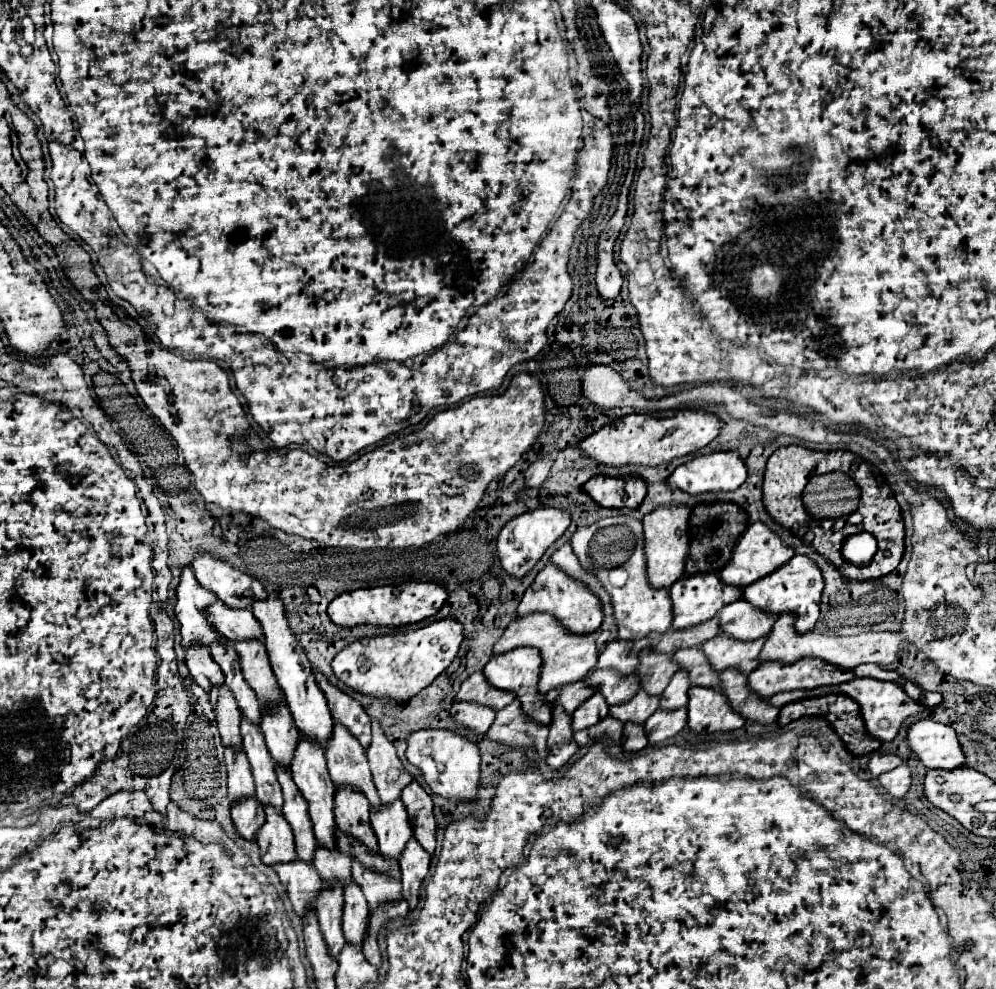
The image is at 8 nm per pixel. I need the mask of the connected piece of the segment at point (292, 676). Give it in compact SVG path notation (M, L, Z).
M275 594L267 596L265 600L255 598L255 602L251 604L251 612L255 614L259 624L263 626L265 644L267 644L267 652L269 652L273 672L277 676L277 682L279 682L281 690L285 692L287 706L289 706L289 710L295 718L295 724L297 724L299 732L309 736L311 740L319 742L321 746L327 746L327 742L331 738L331 730L333 730L333 718L331 718L331 712L327 708L325 694L315 682L311 664L307 662L307 656L303 654L303 646L299 646L299 638L295 638L295 634L291 634L291 628L289 628L287 616L285 616L285 606L283 606L281 598L275 596Z

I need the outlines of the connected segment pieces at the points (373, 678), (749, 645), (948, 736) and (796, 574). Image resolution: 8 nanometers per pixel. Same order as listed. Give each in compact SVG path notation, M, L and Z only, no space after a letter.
M445 618L405 634L381 634L355 640L333 658L331 666L335 676L357 692L373 698L407 700L429 686L437 674L441 674L455 660L463 638L463 626L455 618Z
M719 634L707 640L701 646L701 650L705 652L711 666L717 672L727 670L727 668L737 668L743 674L749 674L759 666L759 650L763 648L765 640L767 636L745 642L745 640L735 640L727 634Z
M921 720L909 728L909 744L929 770L955 770L965 766L965 754L951 726Z
M797 554L795 558L791 558L791 562L787 562L787 566L781 566L779 570L775 570L775 574L769 574L757 582L753 582L751 586L747 586L743 590L743 598L747 602L751 602L753 606L773 612L773 614L781 614L781 612L797 612L797 622L795 628L803 634L813 630L817 618L819 618L819 604L821 604L821 594L823 594L823 574L819 570L819 566L803 556Z

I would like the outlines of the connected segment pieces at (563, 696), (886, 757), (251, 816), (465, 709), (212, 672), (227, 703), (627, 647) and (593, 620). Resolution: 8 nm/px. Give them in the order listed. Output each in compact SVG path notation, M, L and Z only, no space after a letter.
M579 680L579 682L567 684L567 686L559 686L555 690L549 690L545 694L545 700L553 706L561 704L567 714L573 714L577 710L577 706L583 704L593 694L595 694L595 690L591 690L591 686L583 686L583 680Z
M873 752L869 758L869 770L873 776L881 776L893 768L897 768L903 760L895 754L887 754L887 752Z
M255 796L235 802L235 806L231 806L231 816L233 816L233 824L239 836L247 840L255 840L255 832L265 822L263 806L259 806L259 800Z
M455 702L451 714L455 714L455 720L459 724L465 724L473 732L485 734L491 728L491 722L495 720L497 712L491 710L491 706L475 706L473 702Z
M195 642L195 646L189 646L185 650L185 664L193 680L205 692L209 692L215 684L223 684L223 672L219 670L219 666L215 666L215 660L209 654L209 648L199 646L199 642Z
M215 686L215 690L209 692L215 716L217 716L217 726L223 738L225 746L235 746L241 748L241 714L239 706L235 706L235 698L231 698L231 690L227 686Z
M609 642L607 648L599 654L597 668L615 668L621 674L631 674L639 664L639 656L631 654L631 648L633 642Z
M547 564L537 574L537 578L527 588L527 592L525 592L525 596L517 608L517 616L533 614L533 612L553 614L569 632L575 632L575 634L591 634L601 626L601 620L603 620L603 608L601 608L599 596L595 596L585 584L571 578L569 574L565 574L555 564Z

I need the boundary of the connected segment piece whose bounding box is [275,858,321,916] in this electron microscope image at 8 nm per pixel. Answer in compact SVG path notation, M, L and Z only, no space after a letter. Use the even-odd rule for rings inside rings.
M295 858L295 862L279 862L279 866L275 866L275 872L285 884L295 912L303 916L309 906L317 902L317 894L321 888L321 878L315 866L307 866L307 862L299 862L299 858Z

